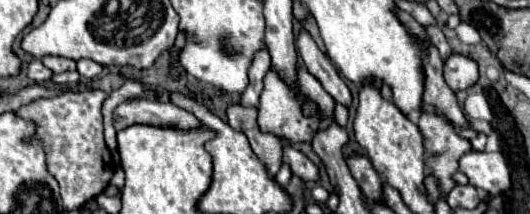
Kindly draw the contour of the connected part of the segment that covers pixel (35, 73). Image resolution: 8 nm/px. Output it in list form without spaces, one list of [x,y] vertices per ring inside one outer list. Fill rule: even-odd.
[[[33,60],[29,66],[27,66],[27,76],[33,80],[33,82],[49,82],[53,72],[47,70],[41,60]]]

